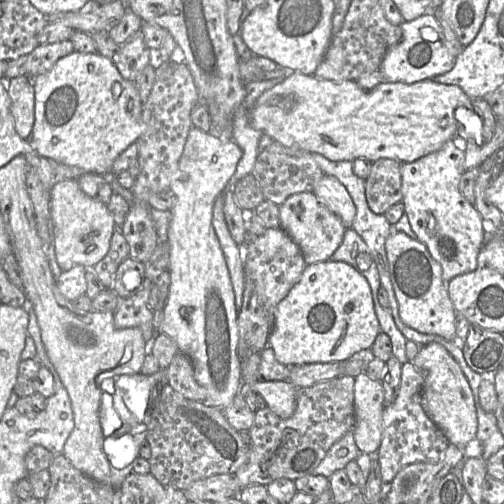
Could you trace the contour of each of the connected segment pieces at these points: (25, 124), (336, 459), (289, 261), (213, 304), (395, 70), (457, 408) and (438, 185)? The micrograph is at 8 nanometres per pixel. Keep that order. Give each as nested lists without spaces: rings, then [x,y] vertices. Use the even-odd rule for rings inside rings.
[[[21,76],[5,80],[5,84],[11,99],[11,114],[15,130],[22,139],[29,139],[35,118],[33,80],[28,76]]]
[[[350,430],[331,446],[324,459],[313,470],[312,475],[323,475],[330,478],[335,471],[344,469],[361,453],[354,439],[354,431]]]
[[[281,227],[267,228],[263,235],[250,240],[241,248],[243,250],[245,275],[251,278],[255,284],[257,293],[266,310],[271,332],[275,322],[277,305],[298,282],[307,264],[299,246]]]
[[[192,126],[179,160],[176,177],[170,186],[175,195],[168,228],[170,286],[160,332],[170,336],[179,352],[190,358],[194,377],[207,392],[203,403],[220,410],[225,410],[238,394],[242,374],[238,357],[239,330],[235,296],[227,263],[212,225],[212,217],[214,202],[228,186],[241,156],[242,151],[233,139],[221,140]]]
[[[431,10],[412,20],[399,25],[402,30],[400,41],[386,54],[379,70],[386,82],[403,82],[412,84],[449,72],[455,64],[456,57],[449,51],[444,33]]]
[[[437,342],[421,346],[411,362],[424,377],[421,406],[426,415],[443,432],[449,444],[465,448],[476,437],[477,414],[470,385],[459,364]]]
[[[450,140],[438,151],[400,166],[402,203],[410,226],[440,264],[446,285],[454,277],[477,268],[478,255],[485,243],[484,221],[475,205],[469,203],[459,189],[465,172],[464,161],[464,150]]]

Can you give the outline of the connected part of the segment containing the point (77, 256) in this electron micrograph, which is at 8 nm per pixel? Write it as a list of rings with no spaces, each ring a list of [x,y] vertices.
[[[76,179],[58,180],[50,190],[50,220],[52,226],[52,244],[58,266],[62,271],[76,265],[94,267],[107,253],[116,224],[113,215],[105,203],[91,198],[79,187]]]

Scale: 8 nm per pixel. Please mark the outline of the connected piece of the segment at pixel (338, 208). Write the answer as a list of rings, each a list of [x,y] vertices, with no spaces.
[[[324,175],[313,191],[318,200],[336,214],[346,228],[351,228],[356,208],[347,189],[333,176]]]

